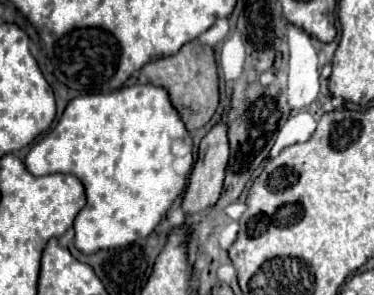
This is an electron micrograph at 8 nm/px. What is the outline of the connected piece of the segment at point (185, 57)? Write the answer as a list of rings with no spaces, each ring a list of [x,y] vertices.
[[[193,40],[193,42],[187,42],[177,54],[149,62],[139,70],[141,84],[161,86],[169,92],[171,104],[181,116],[189,132],[203,128],[211,120],[219,104],[219,78],[217,78],[217,66],[213,56],[215,54],[211,46],[201,46],[199,40]]]

